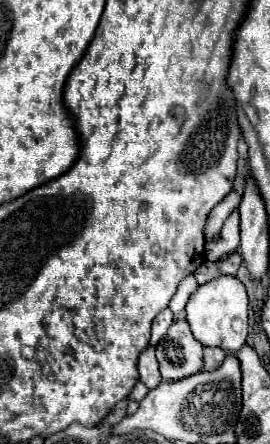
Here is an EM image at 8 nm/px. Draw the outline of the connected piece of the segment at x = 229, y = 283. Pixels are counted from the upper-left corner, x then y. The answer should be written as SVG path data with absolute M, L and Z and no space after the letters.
M220 276L198 286L186 304L186 320L202 346L220 346L226 352L238 352L248 336L248 296L236 276Z

